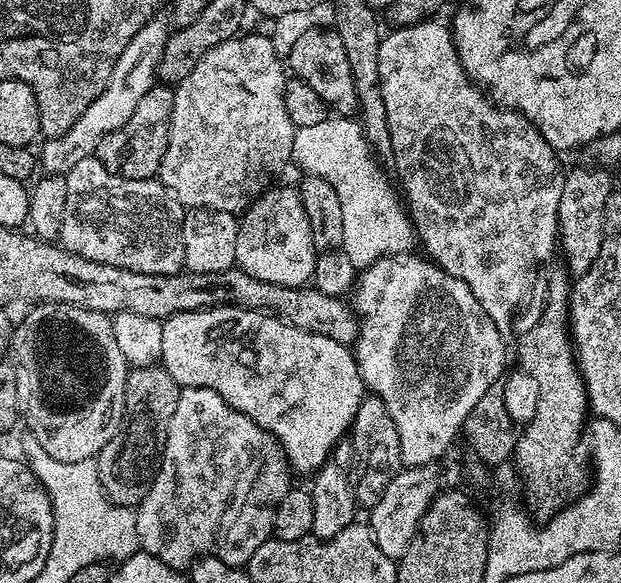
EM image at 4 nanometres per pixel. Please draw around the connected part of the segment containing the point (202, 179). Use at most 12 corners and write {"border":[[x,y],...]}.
{"border":[[242,33],[176,84],[159,182],[244,212],[290,166],[282,56]]}

